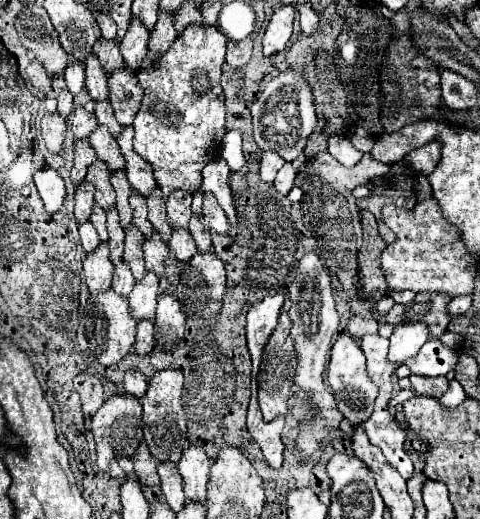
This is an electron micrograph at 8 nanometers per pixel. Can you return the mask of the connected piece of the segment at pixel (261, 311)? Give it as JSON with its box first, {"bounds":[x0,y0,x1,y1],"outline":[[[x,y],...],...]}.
{"bounds":[246,293,284,387],"outline":[[[276,293],[272,297],[264,297],[264,299],[256,301],[248,311],[246,339],[248,339],[248,349],[250,349],[250,357],[252,357],[252,383],[254,383],[254,387],[258,387],[256,373],[260,369],[264,345],[266,345],[268,337],[272,335],[274,327],[278,325],[278,315],[280,315],[282,303],[284,303],[284,295]]]}

